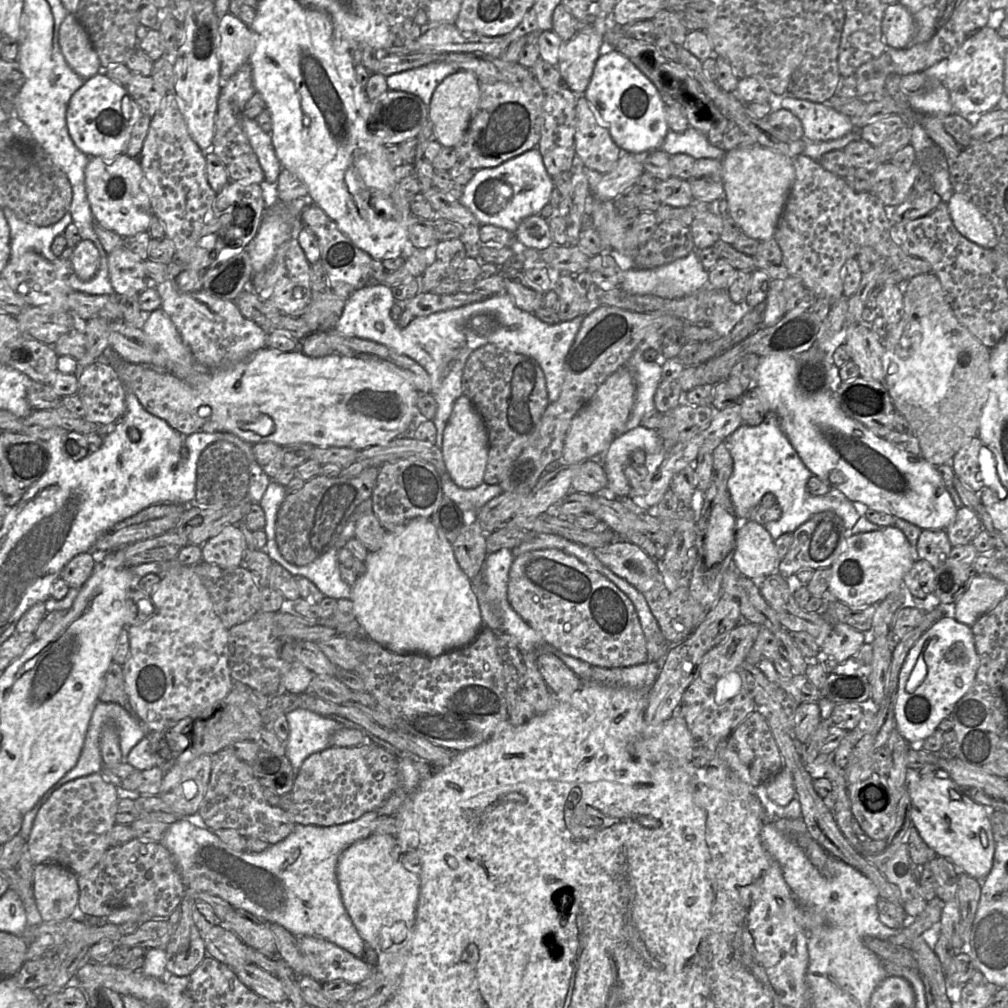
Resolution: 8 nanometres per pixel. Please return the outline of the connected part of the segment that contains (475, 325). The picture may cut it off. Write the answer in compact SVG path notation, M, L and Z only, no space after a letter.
M372 281L349 296L335 330L347 337L357 337L383 344L396 353L413 359L427 371L432 383L430 393L437 403L437 412L432 421L434 421L437 430L435 445L440 449L443 443L443 433L454 403L460 396L464 395L462 375L466 361L476 349L486 344L495 344L510 352L534 358L544 372L549 401L554 402L559 398L564 382L566 355L584 319L584 316L580 315L569 321L554 325L547 324L538 319L533 313L518 308L507 293L501 293L459 308L436 312L428 316L415 317L406 327L401 328L390 316L394 303L395 299L391 287L381 282Z

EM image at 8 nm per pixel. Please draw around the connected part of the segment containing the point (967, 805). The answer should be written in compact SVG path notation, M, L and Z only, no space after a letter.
M913 767L908 768L907 789L912 825L925 843L958 867L957 875L964 872L983 881L992 869L995 853L988 809L966 795L949 776L923 778Z

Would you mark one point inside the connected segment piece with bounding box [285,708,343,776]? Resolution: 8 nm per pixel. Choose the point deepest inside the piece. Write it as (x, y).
(309, 732)

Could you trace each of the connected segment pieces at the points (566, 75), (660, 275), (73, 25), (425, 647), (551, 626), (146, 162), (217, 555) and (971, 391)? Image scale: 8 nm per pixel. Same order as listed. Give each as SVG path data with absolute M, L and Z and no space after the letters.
M611 12L607 19L595 18L591 24L563 42L557 68L562 82L575 94L583 94L586 90L600 55L603 35L609 27L615 25L619 24L613 19Z
M693 250L684 258L654 269L631 268L622 271L620 288L633 295L655 295L663 299L679 299L689 296L708 284L709 271L699 261Z
M73 14L60 25L59 46L69 67L84 80L100 73L101 64L90 37Z
M414 518L405 525L386 531L381 548L369 552L366 571L352 586L350 599L354 616L364 636L397 654L439 656L470 644L483 627L479 603L471 580L460 568L452 544L430 518Z
M558 549L514 556L507 584L508 602L546 642L564 654L610 668L648 662L646 640L629 597L602 574Z
M174 93L165 95L160 108L151 118L138 161L145 177L152 215L159 218L166 237L174 244L174 260L187 262L214 217L217 193L207 181L205 153L190 137L181 112L181 101Z
M237 525L224 527L202 546L203 561L221 568L236 568L244 563L244 537Z
M931 271L925 274L919 274L903 285L904 289L904 310L901 320L895 325L887 325L887 335L883 340L884 355L884 384L891 395L892 402L899 412L904 415L913 429L913 435L916 436L920 443L921 456L934 466L950 464L953 456L977 436L979 427L979 418L986 399L986 385L990 372L990 349L982 344L971 332L963 326L954 315L942 288L940 280Z

